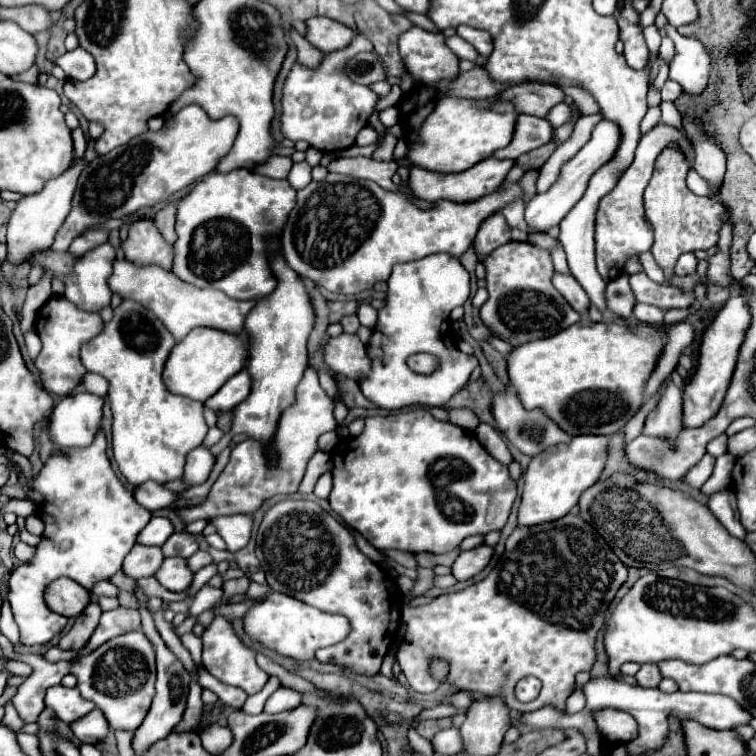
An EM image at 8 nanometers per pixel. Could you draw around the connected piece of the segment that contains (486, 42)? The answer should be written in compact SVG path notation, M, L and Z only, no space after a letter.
M459 26L457 28L457 34L467 40L469 44L475 46L475 50L487 58L491 52L493 52L493 42L491 42L491 34L489 32L483 32L483 30L477 30L477 28L469 28L469 26Z

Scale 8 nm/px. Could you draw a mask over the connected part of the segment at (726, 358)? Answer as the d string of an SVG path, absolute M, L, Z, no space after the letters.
M731 296L727 300L727 304L721 310L717 310L713 322L705 328L701 344L699 344L697 366L695 366L689 382L683 388L683 426L685 428L703 426L709 418L713 418L717 414L717 410L725 398L729 378L733 374L741 338L745 338L747 328L749 328L749 310L745 310L745 300Z

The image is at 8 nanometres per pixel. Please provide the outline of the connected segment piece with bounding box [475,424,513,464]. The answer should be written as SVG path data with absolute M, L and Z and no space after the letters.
M479 424L477 430L475 430L475 434L477 434L477 440L489 450L489 454L493 454L499 462L509 464L513 460L507 444L503 440L503 436L491 424Z

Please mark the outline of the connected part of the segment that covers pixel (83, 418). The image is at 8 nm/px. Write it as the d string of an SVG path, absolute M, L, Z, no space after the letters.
M87 392L65 396L51 412L49 440L57 448L87 448L101 428L103 398Z

